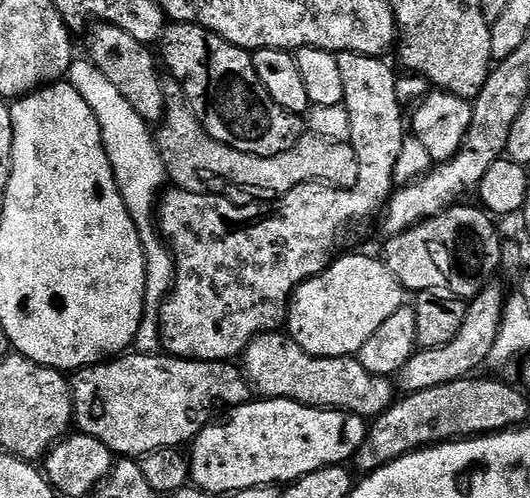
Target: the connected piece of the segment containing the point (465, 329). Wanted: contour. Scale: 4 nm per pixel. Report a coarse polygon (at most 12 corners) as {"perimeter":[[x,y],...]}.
{"perimeter":[[487,284],[444,347],[396,374],[403,394],[477,374],[490,360],[507,294]]}

